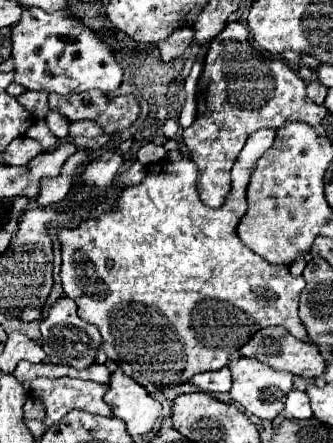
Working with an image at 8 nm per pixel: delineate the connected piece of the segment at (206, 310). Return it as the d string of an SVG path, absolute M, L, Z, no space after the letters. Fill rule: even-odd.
M258 130L246 140L238 164L232 168L232 188L222 208L202 204L198 196L200 172L194 160L164 160L150 164L140 184L126 186L112 210L74 228L58 230L66 296L78 304L80 318L98 326L106 356L138 384L146 388L182 384L198 372L220 370L252 334L266 326L284 326L294 338L308 340L306 328L298 318L298 294L306 286L304 278L292 278L288 266L268 264L236 236L236 226L248 208L246 186L250 170L254 170L254 162L272 142L274 130Z

